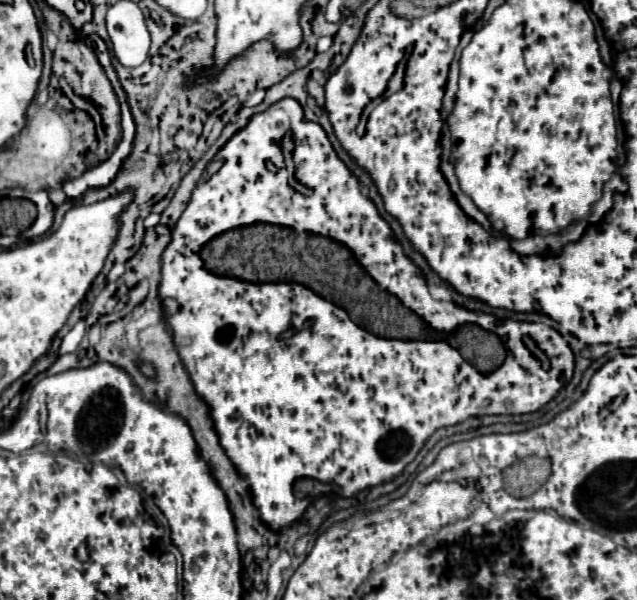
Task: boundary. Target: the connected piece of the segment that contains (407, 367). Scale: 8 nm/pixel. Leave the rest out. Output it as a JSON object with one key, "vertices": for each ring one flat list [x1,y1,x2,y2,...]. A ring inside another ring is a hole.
{"vertices":[[282,99,270,105,264,113,252,115,246,127,236,131,218,151,218,155,224,159,222,167,212,177,198,181,190,195,188,207,172,229,170,245,166,245,162,253,162,281,158,292,160,296,176,299,180,305,178,313,168,319,172,325,174,345,180,359,186,363,186,371,198,397,208,403,210,419,214,421,222,449,226,449,226,455,238,469,240,477,248,483,254,507,268,529,280,531,282,527,294,525,304,517,310,497,296,495,294,485,300,479,330,483,340,491,342,497,354,497,368,487,388,483,402,475,406,465,414,461,418,451,436,429,464,423,470,417,536,413,572,381,574,353,558,331,542,323,522,321,506,321,496,325,490,321,490,315,476,315,454,305,452,301,436,301,430,297,418,267,394,241,392,229,378,215,376,205,362,195,358,179,350,175,346,165,336,157,336,151,332,149,324,129,318,123,304,121,298,101],[286,133,292,133,294,137,294,179,308,187,310,193,296,193,288,185,282,151,278,147,280,137],[252,223,272,223,290,227,294,231,308,231,350,247,366,275,370,275,378,287,384,287,384,291,402,297,402,303,416,315,422,315,436,333,450,335,452,329,464,323,484,323,484,329,494,329,494,333,504,341,508,353,504,365,498,371,482,377,446,339,382,339,356,327,342,307,318,297,304,285,258,285,218,277,202,269,202,259,198,253,204,243,228,229]]}

